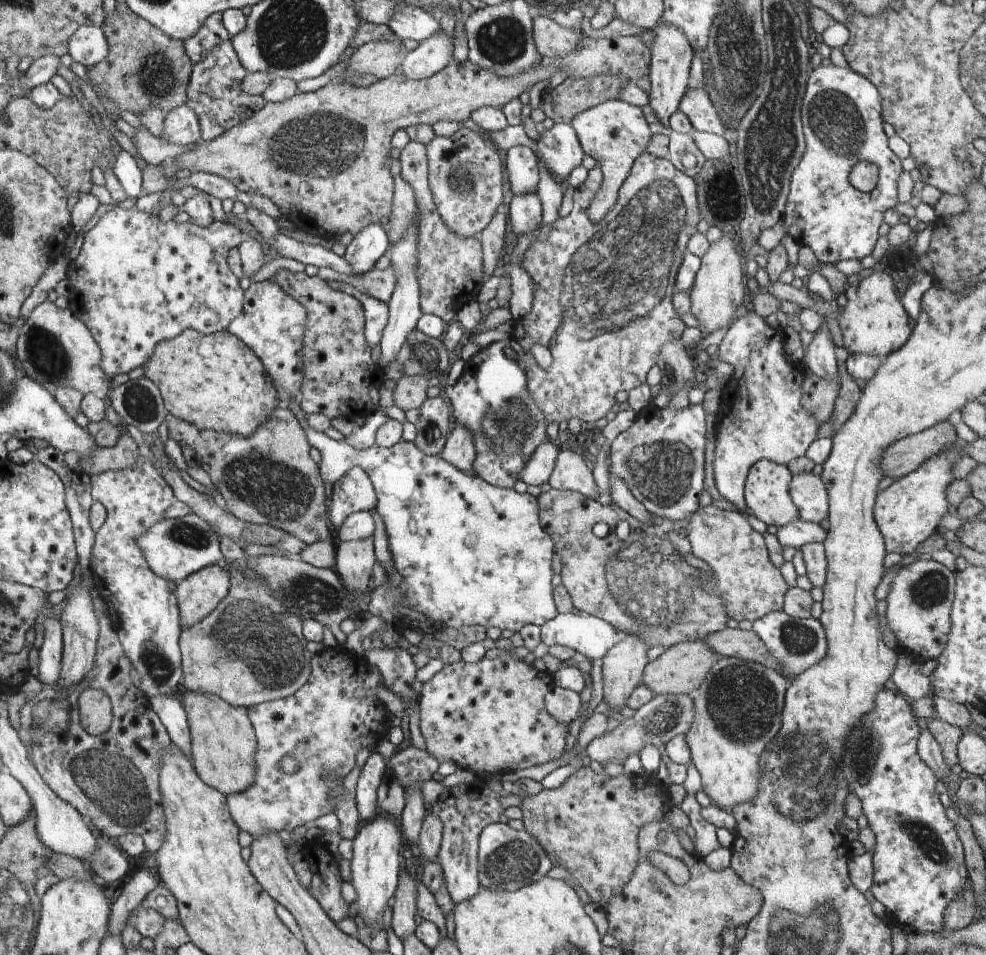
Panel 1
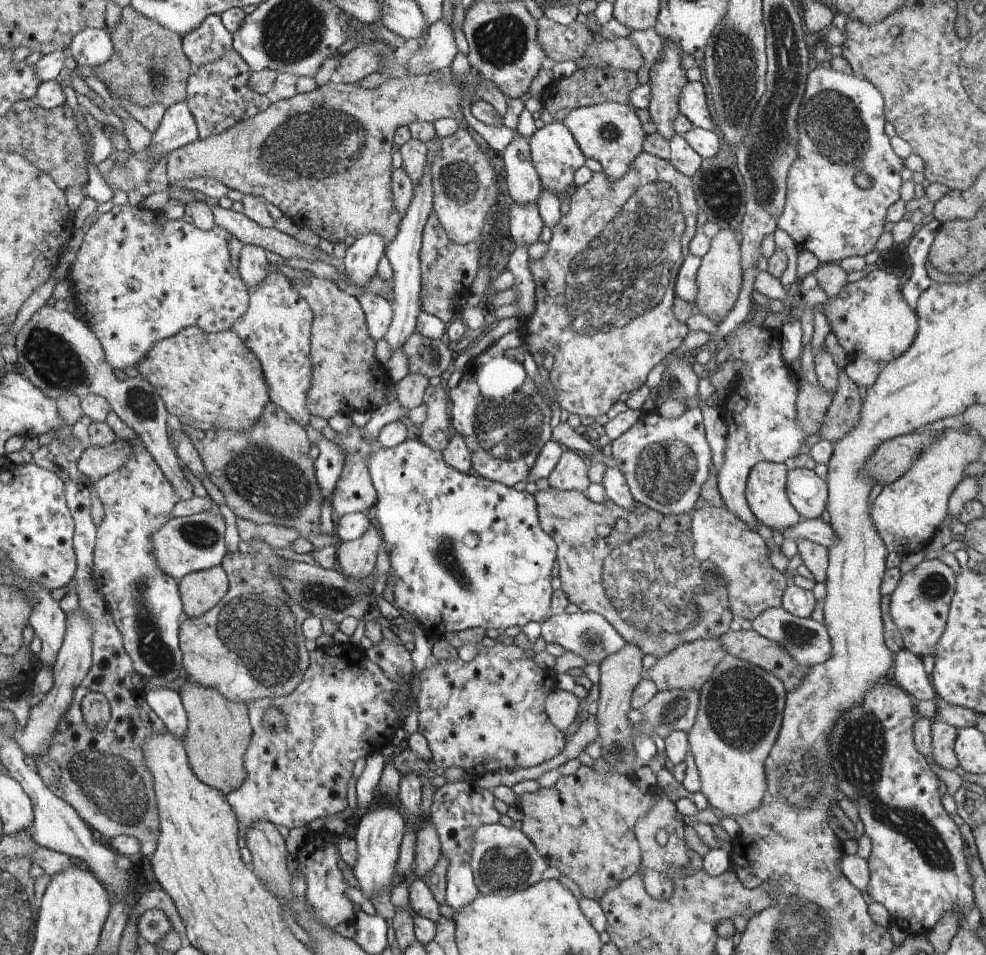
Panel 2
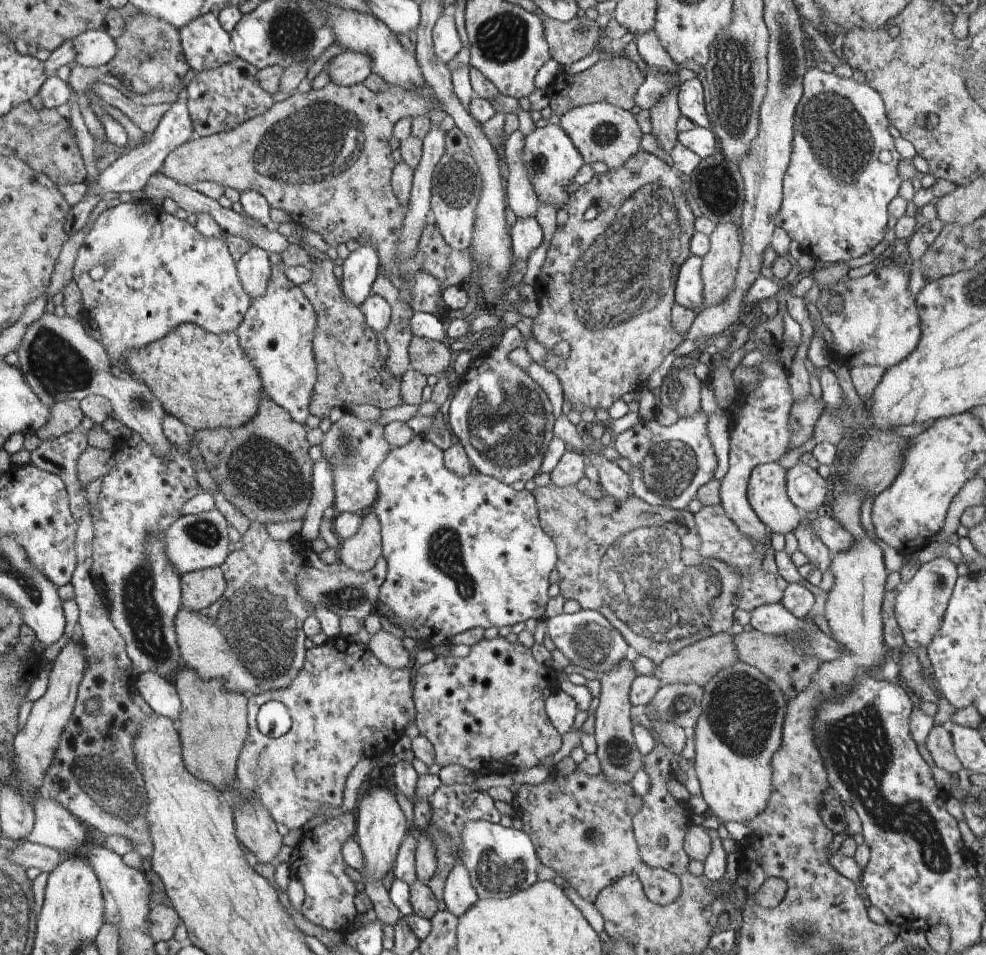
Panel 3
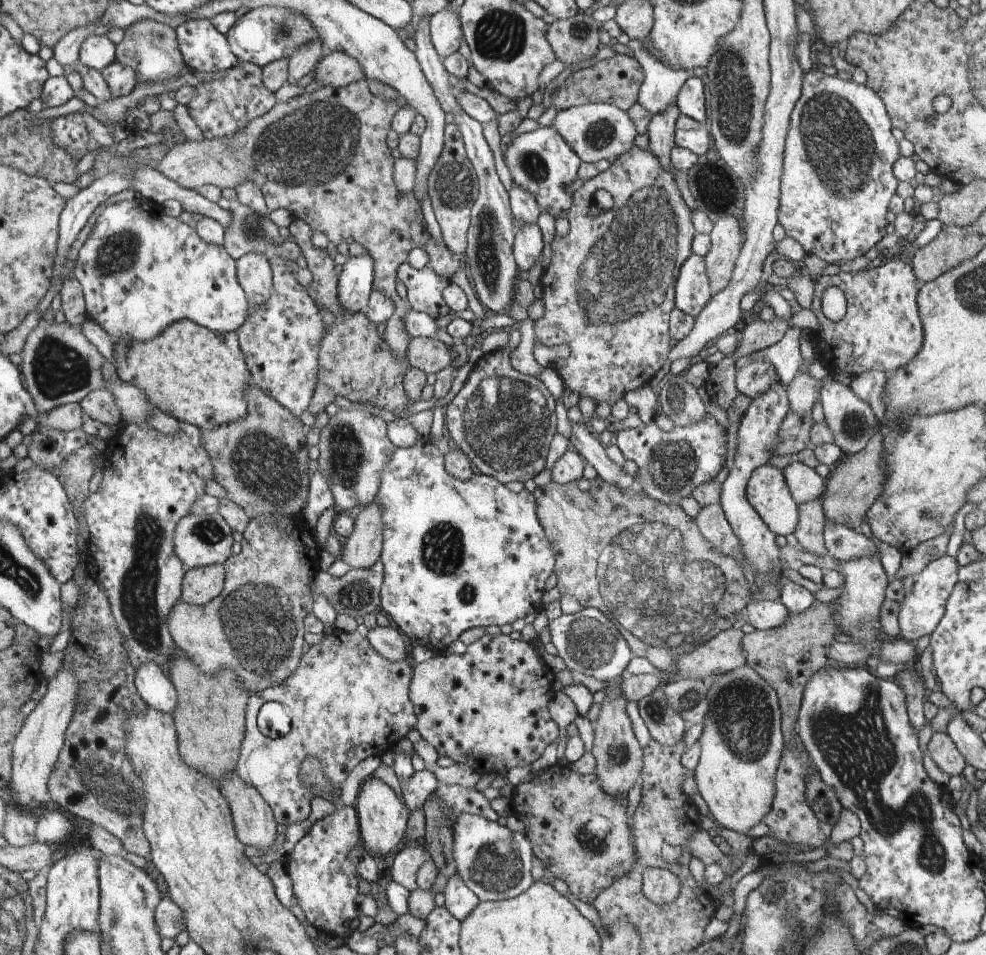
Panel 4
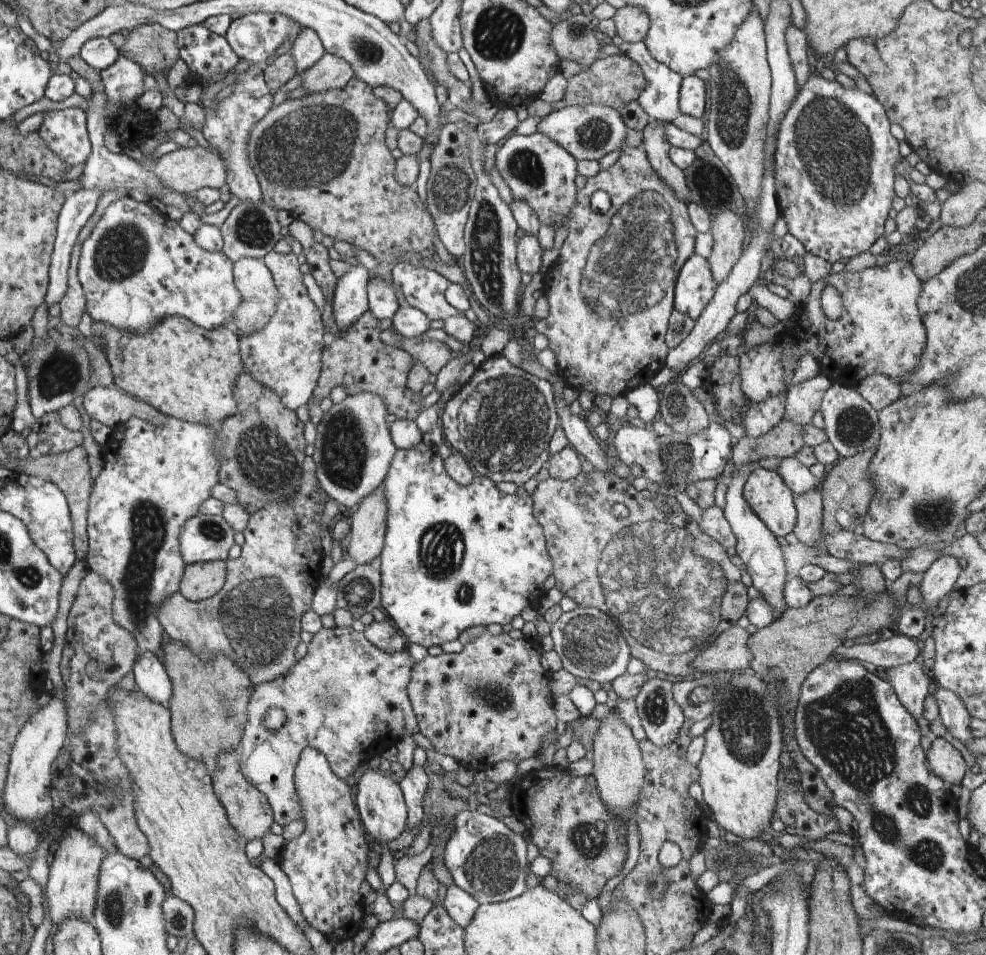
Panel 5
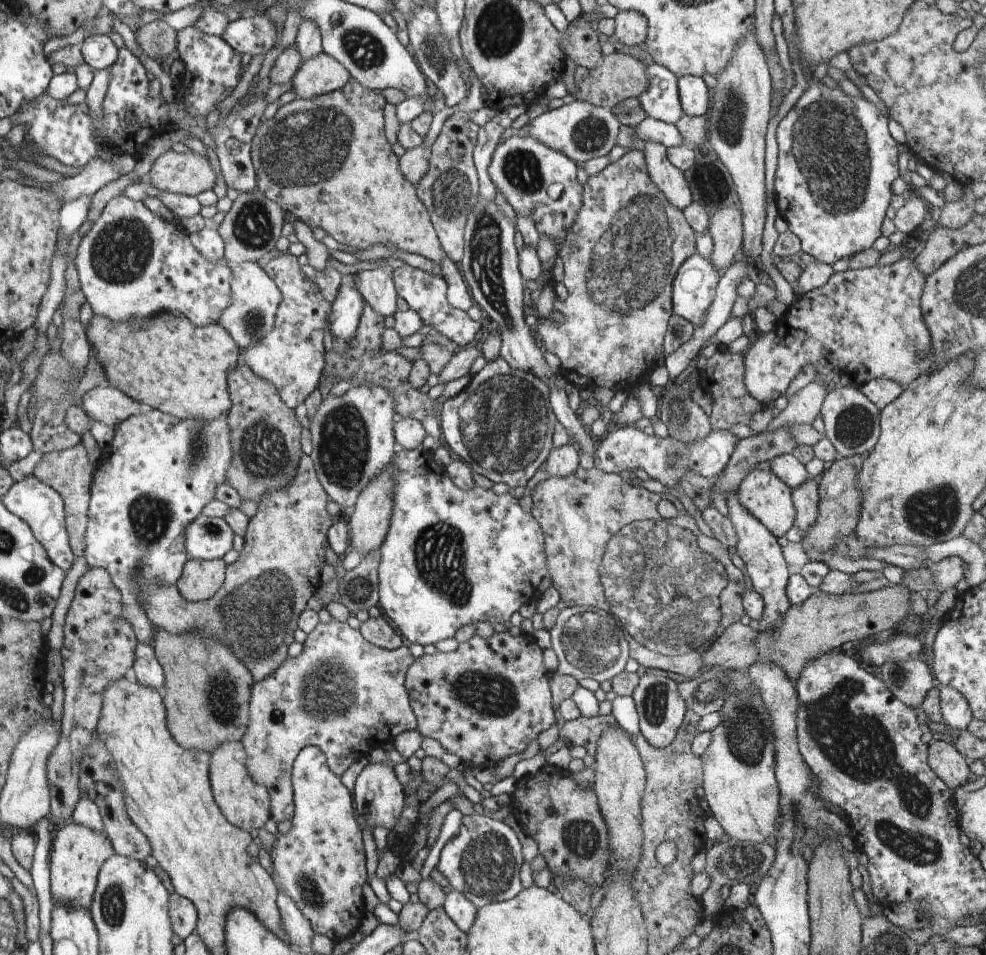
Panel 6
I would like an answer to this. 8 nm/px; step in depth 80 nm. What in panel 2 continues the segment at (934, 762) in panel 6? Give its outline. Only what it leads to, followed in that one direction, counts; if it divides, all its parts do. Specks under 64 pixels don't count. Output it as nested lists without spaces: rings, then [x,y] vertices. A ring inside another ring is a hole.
[[[940,719],[931,724],[931,754],[942,768],[954,770],[959,762],[954,750],[957,729]]]

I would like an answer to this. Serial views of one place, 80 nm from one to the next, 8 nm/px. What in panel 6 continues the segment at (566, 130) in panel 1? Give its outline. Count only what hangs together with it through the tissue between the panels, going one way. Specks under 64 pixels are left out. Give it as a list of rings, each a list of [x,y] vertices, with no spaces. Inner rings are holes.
[[[510,132],[497,144],[487,170],[490,180],[502,192],[502,196],[515,212],[532,220],[540,235],[548,237],[554,246],[560,247],[583,208],[585,188],[576,179],[577,167],[578,164],[561,151],[547,147],[538,139],[528,136],[519,137],[514,132]]]

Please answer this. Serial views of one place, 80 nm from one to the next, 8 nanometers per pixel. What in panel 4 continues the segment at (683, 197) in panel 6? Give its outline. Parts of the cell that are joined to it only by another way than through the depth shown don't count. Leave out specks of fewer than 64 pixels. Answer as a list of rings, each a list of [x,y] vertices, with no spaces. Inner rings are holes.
[[[676,104],[663,113],[653,115],[646,134],[648,135],[648,150],[659,160],[666,170],[675,170],[672,161],[672,150],[676,146],[674,133],[677,130],[677,118],[680,114]]]

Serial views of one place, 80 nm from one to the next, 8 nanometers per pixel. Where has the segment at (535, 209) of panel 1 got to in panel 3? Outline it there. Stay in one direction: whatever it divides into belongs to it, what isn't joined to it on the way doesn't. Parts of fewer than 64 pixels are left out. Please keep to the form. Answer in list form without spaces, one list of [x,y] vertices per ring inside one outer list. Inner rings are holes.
[[[511,217],[511,246],[513,258],[527,263],[530,252],[534,252],[543,241],[543,230],[535,217],[518,219]]]

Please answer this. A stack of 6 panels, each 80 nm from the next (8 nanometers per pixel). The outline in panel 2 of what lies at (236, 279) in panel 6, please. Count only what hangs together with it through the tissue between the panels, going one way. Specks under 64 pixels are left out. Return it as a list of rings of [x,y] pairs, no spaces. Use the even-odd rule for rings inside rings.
[[[244,245],[239,256],[238,271],[248,289],[258,286],[270,273],[266,250],[256,245]]]

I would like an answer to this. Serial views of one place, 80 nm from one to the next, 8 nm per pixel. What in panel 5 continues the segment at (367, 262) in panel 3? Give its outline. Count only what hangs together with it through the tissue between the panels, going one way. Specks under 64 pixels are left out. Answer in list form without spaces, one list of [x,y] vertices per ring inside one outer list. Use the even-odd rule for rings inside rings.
[[[364,265],[351,266],[349,271],[338,279],[337,289],[333,292],[333,317],[339,329],[344,331],[352,326],[359,318],[369,310],[368,284],[370,271]]]

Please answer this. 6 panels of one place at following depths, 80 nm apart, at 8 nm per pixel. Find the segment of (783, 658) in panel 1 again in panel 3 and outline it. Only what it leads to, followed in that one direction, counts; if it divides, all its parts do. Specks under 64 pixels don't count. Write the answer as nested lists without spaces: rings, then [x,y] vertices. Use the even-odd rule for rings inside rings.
[[[780,603],[763,604],[751,610],[754,629],[771,635],[790,635],[803,649],[822,662],[833,661],[843,655],[843,646],[827,636],[816,624],[799,619]]]

